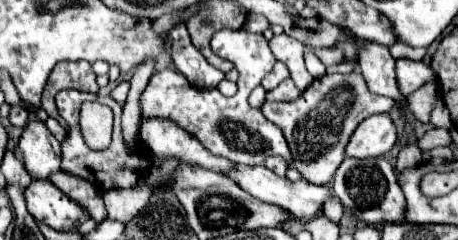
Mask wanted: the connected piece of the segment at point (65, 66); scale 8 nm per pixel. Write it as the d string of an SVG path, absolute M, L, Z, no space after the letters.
M79 60L79 62L61 62L53 68L53 72L47 80L43 100L41 100L43 110L47 110L47 114L51 118L55 118L68 131L69 126L58 114L55 104L55 96L63 88L75 88L75 90L81 90L81 92L97 94L99 86L95 82L95 72L91 70L91 64L83 62L83 60Z

